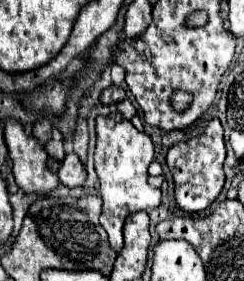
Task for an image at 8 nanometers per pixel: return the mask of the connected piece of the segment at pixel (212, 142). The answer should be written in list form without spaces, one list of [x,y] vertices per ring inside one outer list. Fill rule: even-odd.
[[[218,118],[210,120],[204,132],[190,138],[188,142],[178,142],[168,150],[166,164],[174,176],[174,198],[178,208],[184,212],[200,212],[206,210],[224,186],[224,164],[226,148],[224,148],[224,132]]]

